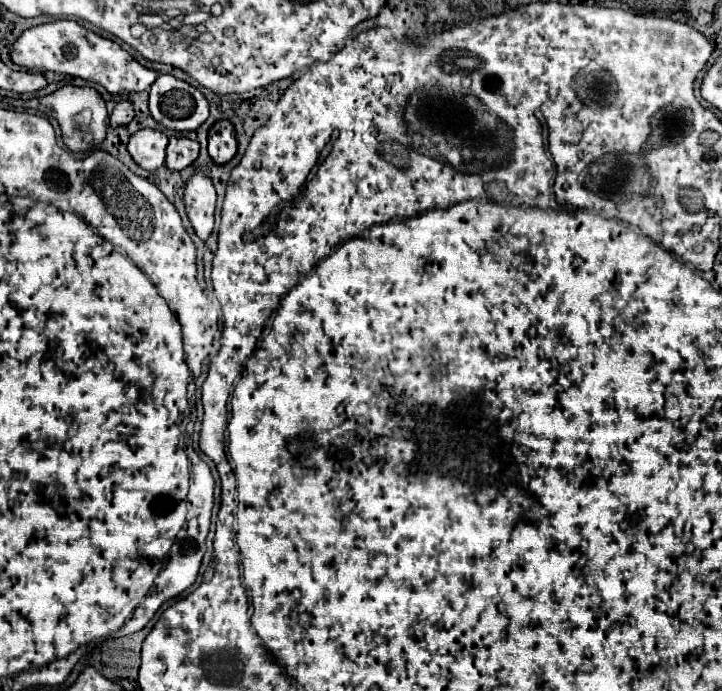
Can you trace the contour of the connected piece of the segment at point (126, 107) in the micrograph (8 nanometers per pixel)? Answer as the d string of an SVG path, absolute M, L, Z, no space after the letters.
M121 102L115 106L115 110L109 116L111 126L121 126L121 124L129 124L133 118L133 104L131 102Z

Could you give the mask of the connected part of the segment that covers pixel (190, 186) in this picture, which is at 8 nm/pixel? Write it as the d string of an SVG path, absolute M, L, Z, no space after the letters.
M201 172L193 174L193 178L187 182L183 200L195 234L201 240L207 240L215 224L215 188L211 180Z

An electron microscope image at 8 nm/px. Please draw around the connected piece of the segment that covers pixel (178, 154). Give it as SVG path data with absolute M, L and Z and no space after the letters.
M173 136L167 144L167 162L165 166L173 172L181 172L183 168L191 166L199 156L199 144L195 140Z

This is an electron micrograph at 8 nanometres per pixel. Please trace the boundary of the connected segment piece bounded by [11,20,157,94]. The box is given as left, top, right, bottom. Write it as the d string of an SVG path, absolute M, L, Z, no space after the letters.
M59 20L59 22L41 24L25 30L25 34L21 34L21 38L11 48L11 60L29 70L41 70L41 72L49 70L49 72L69 74L69 76L85 78L89 82L97 82L111 94L143 92L157 78L155 70L143 68L119 44L71 20Z

